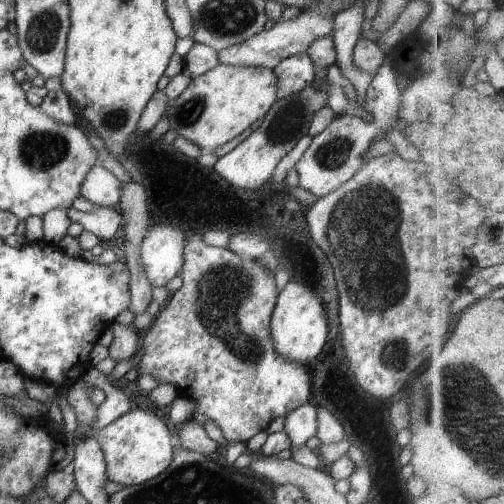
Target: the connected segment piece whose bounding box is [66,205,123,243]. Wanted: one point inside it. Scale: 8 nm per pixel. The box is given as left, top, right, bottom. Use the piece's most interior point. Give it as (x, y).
(104, 221)

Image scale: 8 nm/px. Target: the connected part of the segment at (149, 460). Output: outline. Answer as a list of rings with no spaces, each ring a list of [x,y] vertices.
[[[140,408],[127,410],[91,435],[103,452],[107,479],[123,487],[142,484],[163,472],[171,463],[173,448],[178,442],[178,437],[167,430],[161,418]]]

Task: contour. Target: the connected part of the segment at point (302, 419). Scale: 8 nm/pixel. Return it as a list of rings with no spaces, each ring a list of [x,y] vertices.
[[[306,403],[295,408],[284,418],[282,430],[289,436],[290,448],[292,452],[305,445],[305,442],[316,436],[317,420],[316,407]]]

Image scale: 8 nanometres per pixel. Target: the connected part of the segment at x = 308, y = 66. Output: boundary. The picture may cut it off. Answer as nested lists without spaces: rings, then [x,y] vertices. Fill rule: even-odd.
[[[301,53],[281,60],[272,72],[276,79],[276,99],[287,98],[293,92],[299,92],[311,84],[314,66],[311,58],[307,54]]]

